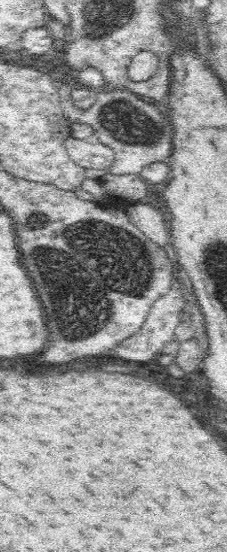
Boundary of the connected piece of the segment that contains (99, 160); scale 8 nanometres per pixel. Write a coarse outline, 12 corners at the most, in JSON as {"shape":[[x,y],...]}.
{"shape":[[63,139],[69,159],[83,169],[107,170],[114,151],[104,143]]}

